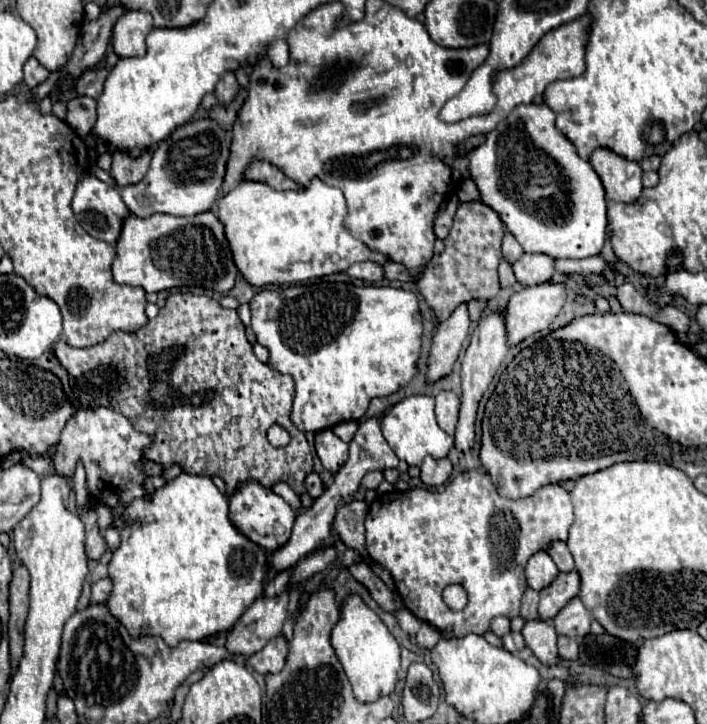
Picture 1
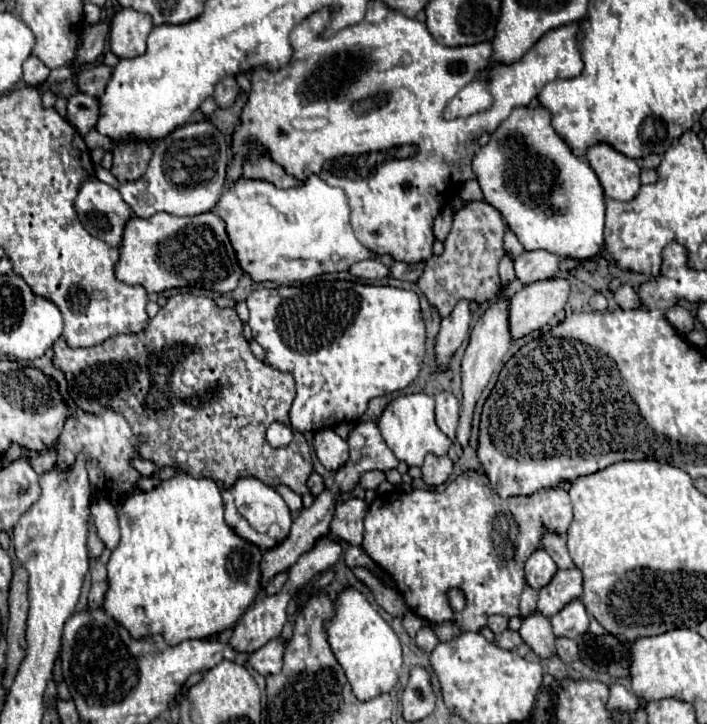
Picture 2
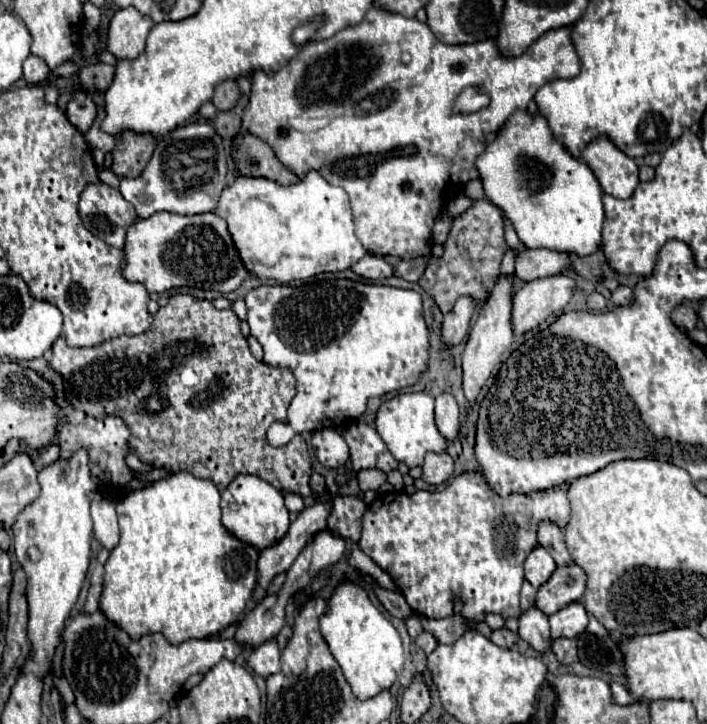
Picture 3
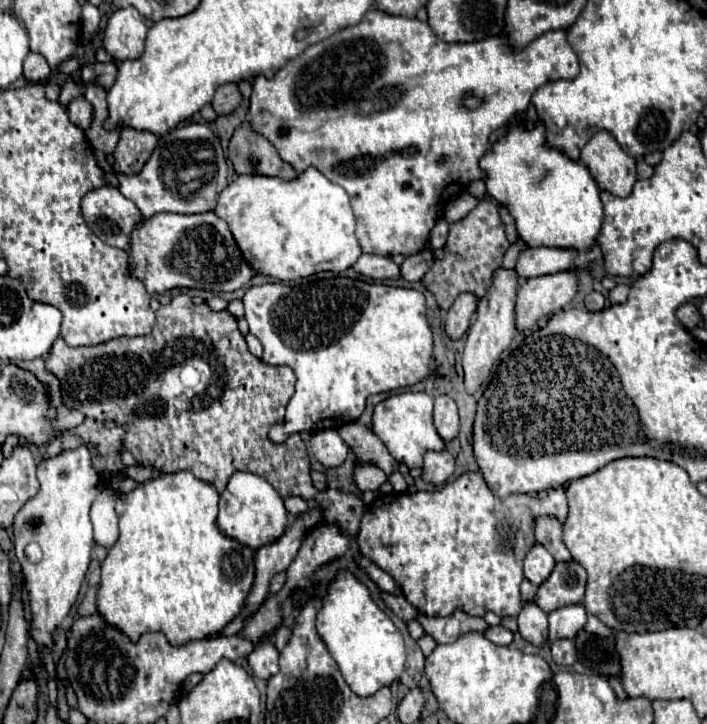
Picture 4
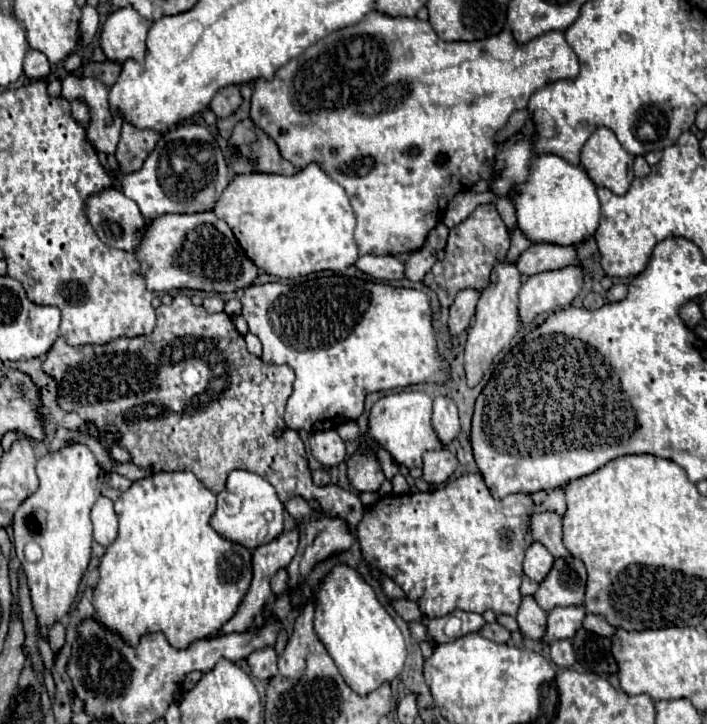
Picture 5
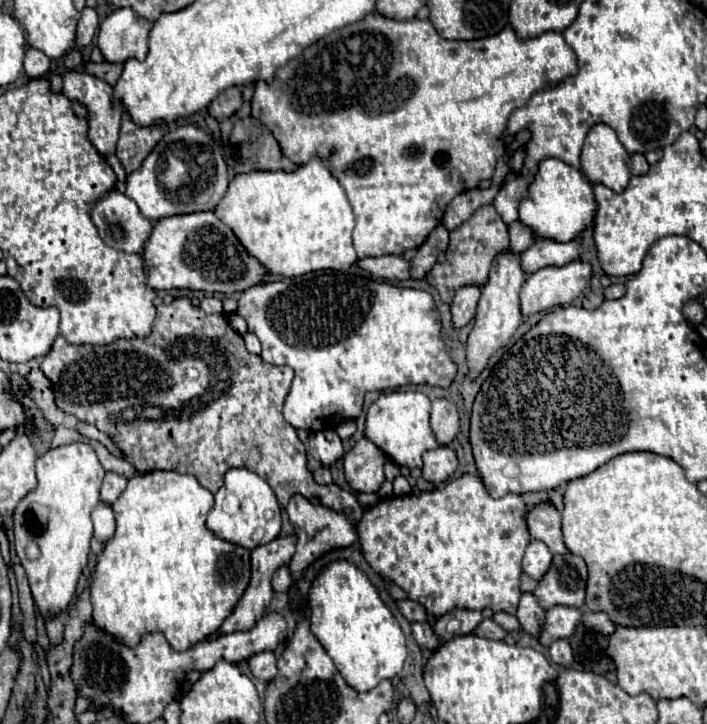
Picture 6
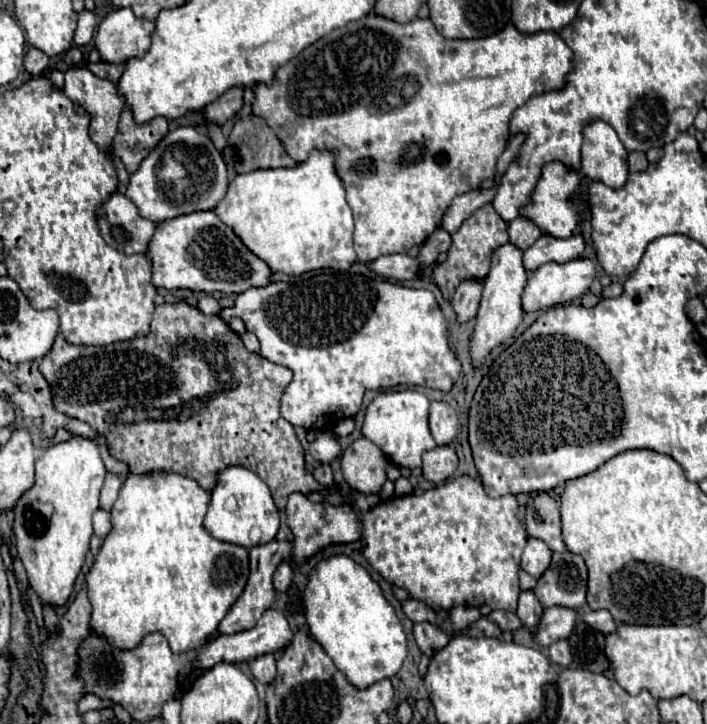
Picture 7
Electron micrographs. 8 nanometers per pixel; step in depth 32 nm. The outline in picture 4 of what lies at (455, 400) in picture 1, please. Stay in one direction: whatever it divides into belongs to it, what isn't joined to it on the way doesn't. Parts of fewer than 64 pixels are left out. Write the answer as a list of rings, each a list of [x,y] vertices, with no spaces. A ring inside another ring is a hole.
[[[450,396],[434,398],[434,426],[444,442],[450,442],[460,432],[458,422],[458,408]]]

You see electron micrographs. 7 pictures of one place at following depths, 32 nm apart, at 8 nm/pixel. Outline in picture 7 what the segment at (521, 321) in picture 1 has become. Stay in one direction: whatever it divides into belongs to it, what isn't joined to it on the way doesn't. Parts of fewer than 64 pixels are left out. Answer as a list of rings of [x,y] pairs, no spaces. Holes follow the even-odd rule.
[[[574,258],[564,264],[546,262],[540,268],[536,268],[532,272],[532,276],[528,278],[528,284],[526,284],[526,290],[522,296],[524,312],[542,310],[542,308],[550,308],[556,304],[568,304],[568,302],[580,298],[584,292],[588,292],[594,278],[596,278],[596,266],[588,258]]]

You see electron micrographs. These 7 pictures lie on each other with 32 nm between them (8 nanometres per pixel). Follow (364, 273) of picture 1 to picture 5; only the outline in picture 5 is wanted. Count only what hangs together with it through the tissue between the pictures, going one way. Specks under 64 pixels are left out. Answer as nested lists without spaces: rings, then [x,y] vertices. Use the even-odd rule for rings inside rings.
[[[362,256],[356,262],[356,268],[366,272],[372,278],[378,280],[402,280],[404,274],[404,262],[400,262],[396,256]]]

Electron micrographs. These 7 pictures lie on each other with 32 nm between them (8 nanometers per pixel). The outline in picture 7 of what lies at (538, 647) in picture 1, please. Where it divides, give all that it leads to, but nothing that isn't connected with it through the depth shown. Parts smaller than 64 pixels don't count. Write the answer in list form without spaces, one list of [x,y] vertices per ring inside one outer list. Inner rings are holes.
[[[522,590],[520,596],[518,596],[518,616],[522,620],[522,624],[532,630],[538,622],[540,622],[540,616],[542,616],[542,604],[538,602],[538,598],[534,596],[532,590]]]

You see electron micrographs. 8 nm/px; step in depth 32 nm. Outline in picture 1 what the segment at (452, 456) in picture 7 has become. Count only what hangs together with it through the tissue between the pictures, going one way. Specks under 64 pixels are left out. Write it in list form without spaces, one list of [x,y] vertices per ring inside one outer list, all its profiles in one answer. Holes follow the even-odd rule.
[[[426,456],[422,466],[420,466],[420,478],[426,486],[440,486],[450,478],[452,472],[452,464],[448,458],[432,458]]]

